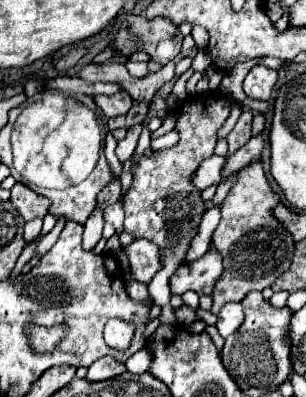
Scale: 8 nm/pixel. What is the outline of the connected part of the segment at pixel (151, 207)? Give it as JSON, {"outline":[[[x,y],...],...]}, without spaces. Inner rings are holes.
{"outline":[[[206,92],[188,96],[178,108],[178,124],[180,140],[174,148],[152,152],[150,158],[134,158],[138,162],[134,172],[134,184],[126,192],[124,204],[124,230],[134,238],[146,238],[160,248],[160,272],[148,282],[148,292],[154,304],[162,308],[160,322],[176,322],[174,308],[170,304],[170,276],[186,262],[186,252],[190,248],[192,238],[198,234],[198,226],[204,216],[204,200],[202,192],[194,186],[192,176],[198,170],[200,162],[214,154],[214,146],[218,140],[218,130],[226,122],[230,114],[230,98],[220,92]]]}

